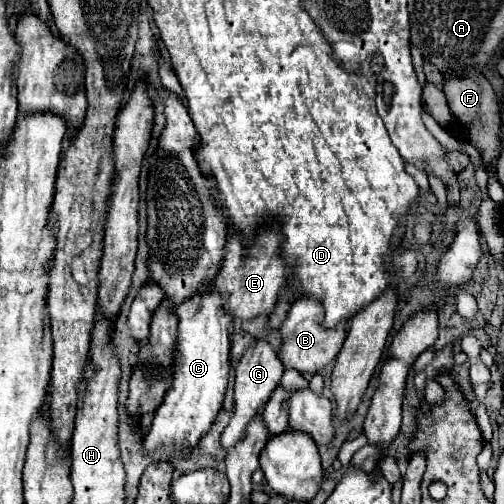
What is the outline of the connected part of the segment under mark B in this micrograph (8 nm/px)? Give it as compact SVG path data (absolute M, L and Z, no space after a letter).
M297 298L289 312L287 318L283 320L279 334L281 334L281 352L279 352L279 360L283 362L285 368L293 368L301 374L317 374L319 370L323 370L329 362L335 360L335 356L339 354L341 346L343 346L343 338L345 338L345 328L347 324L341 322L337 328L327 330L323 328L319 322L323 320L323 306L313 300L313 298Z

